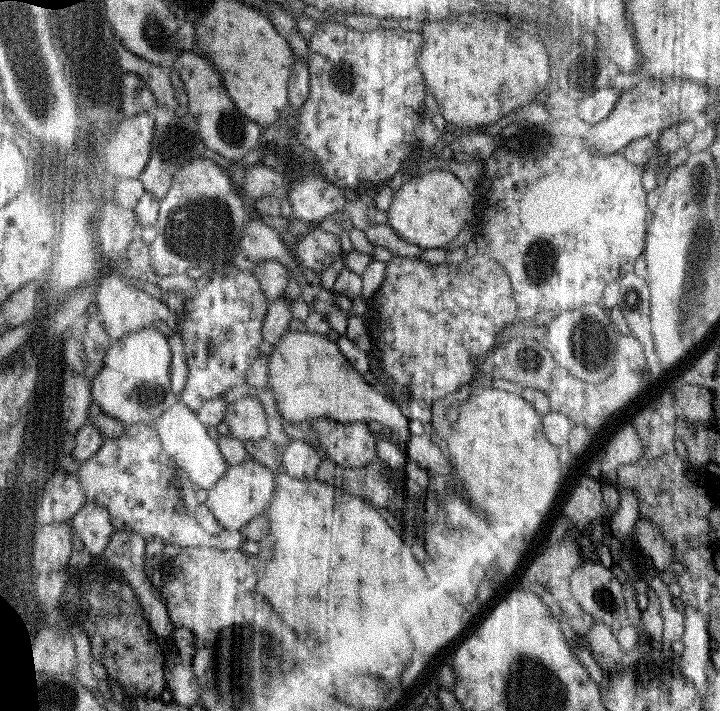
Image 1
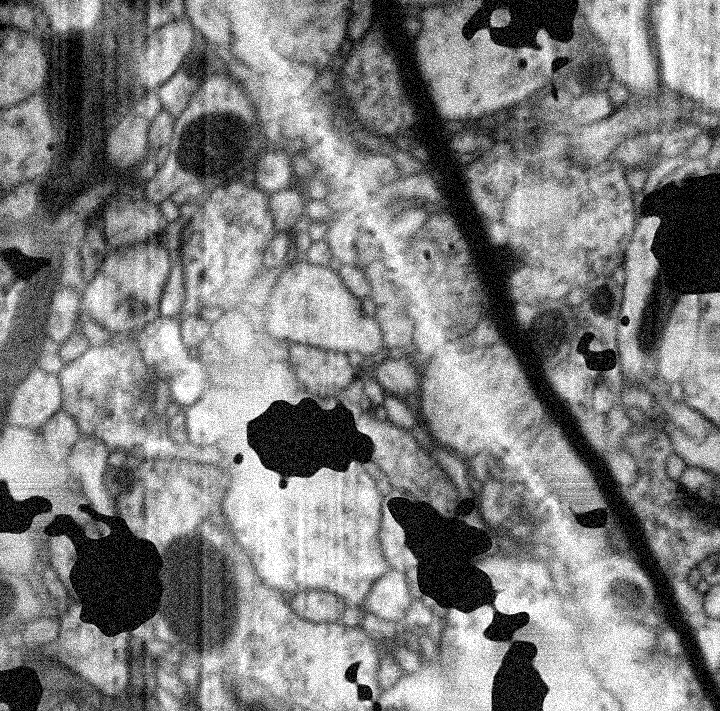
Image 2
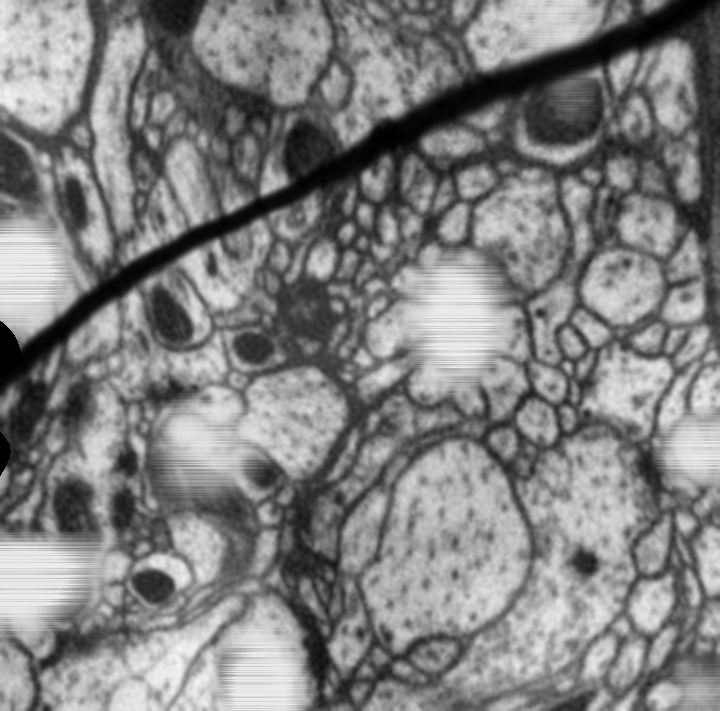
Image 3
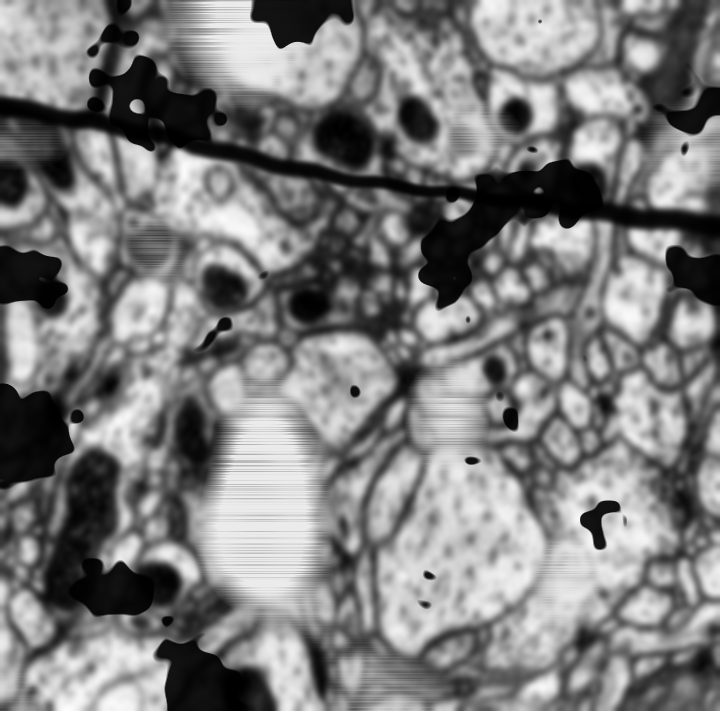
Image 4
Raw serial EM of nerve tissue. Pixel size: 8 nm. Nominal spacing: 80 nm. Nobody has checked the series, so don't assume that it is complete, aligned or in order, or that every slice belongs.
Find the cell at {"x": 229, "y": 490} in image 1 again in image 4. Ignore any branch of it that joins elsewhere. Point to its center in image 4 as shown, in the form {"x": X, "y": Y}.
{"x": 564, "y": 446}

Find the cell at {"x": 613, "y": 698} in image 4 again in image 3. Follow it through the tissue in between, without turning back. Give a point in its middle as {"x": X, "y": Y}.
{"x": 626, "y": 671}

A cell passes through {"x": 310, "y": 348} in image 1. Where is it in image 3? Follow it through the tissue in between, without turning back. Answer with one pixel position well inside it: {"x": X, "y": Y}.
{"x": 400, "y": 329}

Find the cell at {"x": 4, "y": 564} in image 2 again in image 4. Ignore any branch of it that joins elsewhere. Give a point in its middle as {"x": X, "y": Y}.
{"x": 718, "y": 570}

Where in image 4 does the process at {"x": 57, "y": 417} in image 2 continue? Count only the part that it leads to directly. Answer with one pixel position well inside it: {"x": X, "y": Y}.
{"x": 714, "y": 494}

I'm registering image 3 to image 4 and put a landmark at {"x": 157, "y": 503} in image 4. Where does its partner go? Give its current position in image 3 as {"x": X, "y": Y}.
{"x": 142, "y": 523}

